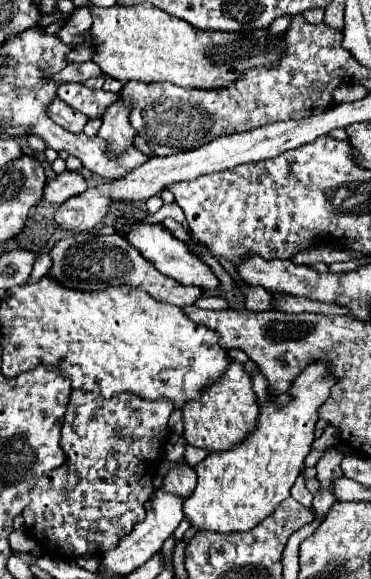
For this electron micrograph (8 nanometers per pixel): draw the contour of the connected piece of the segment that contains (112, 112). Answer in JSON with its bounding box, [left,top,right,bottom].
[99,92,137,156]

